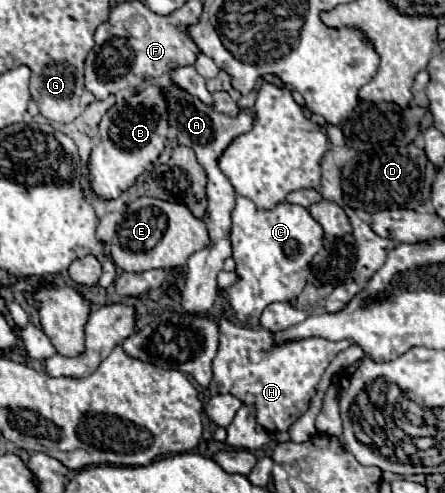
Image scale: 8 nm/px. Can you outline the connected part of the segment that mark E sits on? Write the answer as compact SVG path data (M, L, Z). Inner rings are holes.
M140 197L128 205L124 219L116 225L116 237L110 243L110 255L122 271L178 269L188 257L206 245L208 233L202 219L194 217L184 203L170 203L154 197Z

